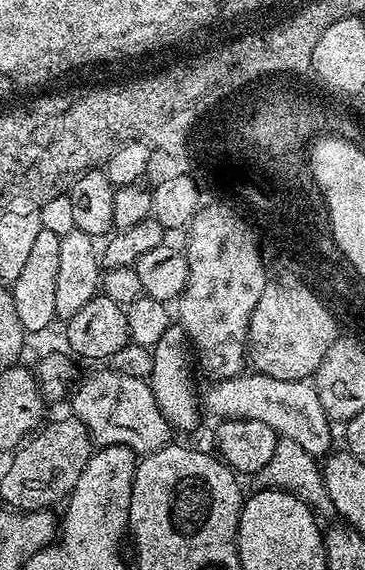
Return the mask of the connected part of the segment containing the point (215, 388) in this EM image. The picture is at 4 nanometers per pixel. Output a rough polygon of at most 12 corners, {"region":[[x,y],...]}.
{"region":[[245,371],[209,384],[216,419],[258,419],[317,459],[332,425],[311,380]]}

